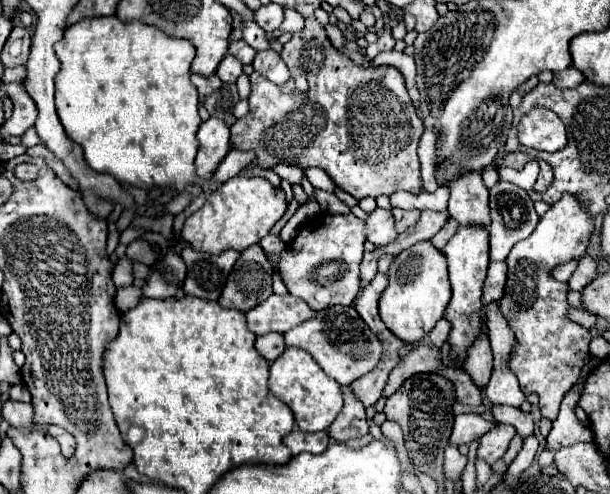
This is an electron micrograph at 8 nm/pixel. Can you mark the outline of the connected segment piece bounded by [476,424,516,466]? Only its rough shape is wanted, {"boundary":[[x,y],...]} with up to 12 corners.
{"boundary":[[498,424],[478,440],[476,456],[494,464],[508,450],[514,426]]}

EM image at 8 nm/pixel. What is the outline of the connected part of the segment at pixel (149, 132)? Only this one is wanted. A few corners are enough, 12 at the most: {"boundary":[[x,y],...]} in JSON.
{"boundary":[[72,24],[56,110],[88,166],[142,190],[196,174],[194,46]]}

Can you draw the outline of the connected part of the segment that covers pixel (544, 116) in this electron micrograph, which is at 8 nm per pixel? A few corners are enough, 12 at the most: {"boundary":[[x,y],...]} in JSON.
{"boundary":[[532,108],[518,124],[526,148],[558,152],[566,130],[558,114]]}

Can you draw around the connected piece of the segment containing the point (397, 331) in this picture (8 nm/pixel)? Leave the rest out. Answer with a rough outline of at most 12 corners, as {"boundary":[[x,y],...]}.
{"boundary":[[430,242],[390,266],[380,318],[416,344],[450,302],[446,258]]}

